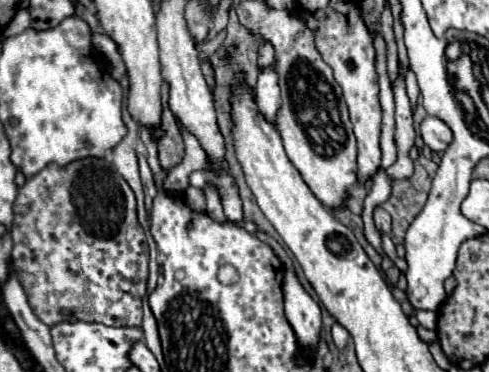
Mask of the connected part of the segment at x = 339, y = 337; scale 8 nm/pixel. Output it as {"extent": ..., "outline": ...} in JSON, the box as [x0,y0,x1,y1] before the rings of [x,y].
{"extent":[331,323,349,349],"outline":[[[335,323],[331,333],[333,333],[333,341],[335,341],[335,347],[337,347],[337,349],[343,349],[343,347],[347,345],[347,341],[349,341],[349,333],[347,333],[347,329],[343,329],[339,323]]]}

